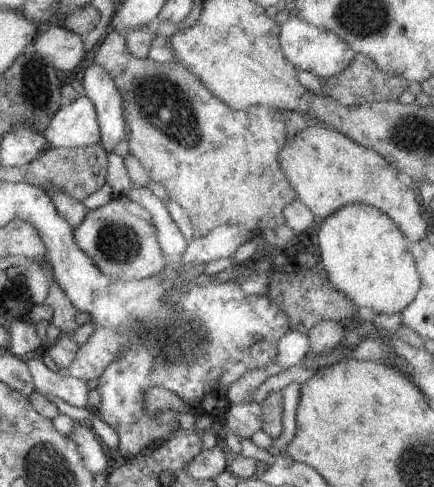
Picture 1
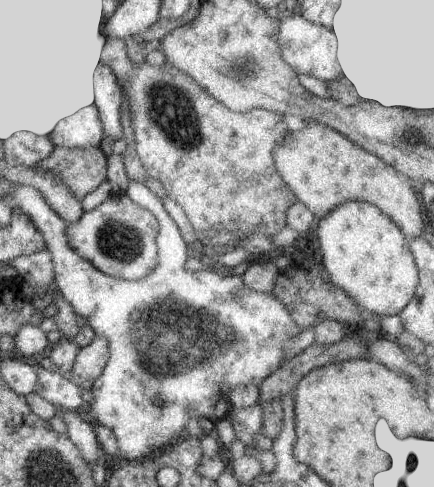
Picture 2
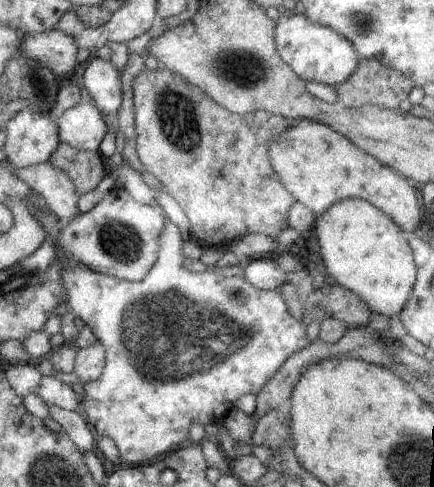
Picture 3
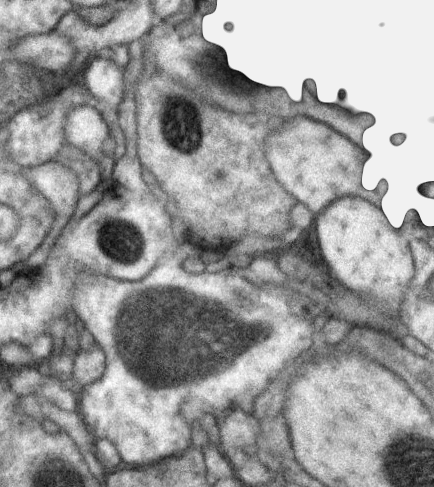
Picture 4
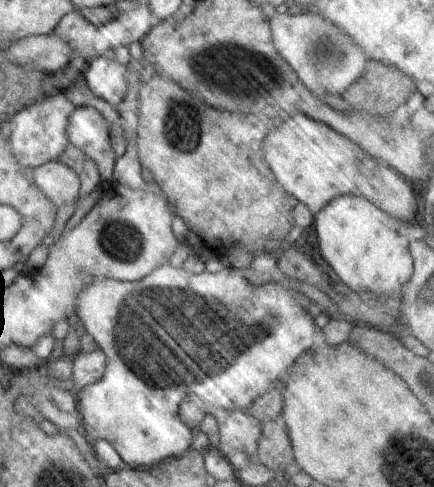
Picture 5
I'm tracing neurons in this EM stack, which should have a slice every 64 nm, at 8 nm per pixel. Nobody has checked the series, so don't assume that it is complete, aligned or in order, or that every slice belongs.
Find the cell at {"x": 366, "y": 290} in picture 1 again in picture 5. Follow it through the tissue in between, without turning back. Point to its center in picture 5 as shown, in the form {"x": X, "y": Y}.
{"x": 369, "y": 250}

